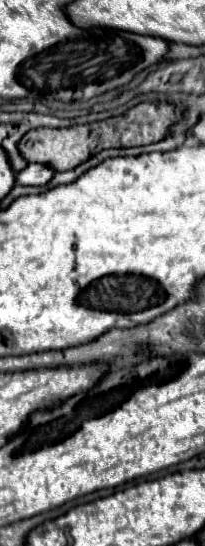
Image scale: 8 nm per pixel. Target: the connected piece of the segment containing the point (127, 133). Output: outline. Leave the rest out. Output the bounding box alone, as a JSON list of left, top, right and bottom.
[19,103,179,171]

